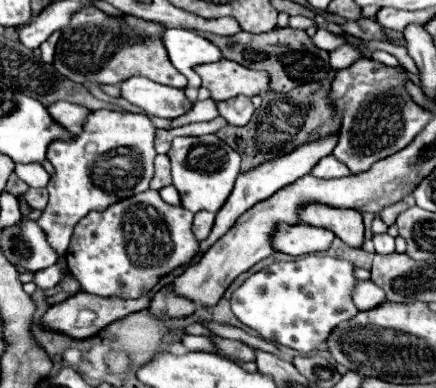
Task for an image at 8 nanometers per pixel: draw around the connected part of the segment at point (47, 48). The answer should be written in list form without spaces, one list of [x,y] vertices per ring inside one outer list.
[[[56,31],[50,36],[50,38],[48,38],[48,40],[46,40],[46,42],[44,42],[44,44],[42,44],[42,46],[40,46],[40,50],[42,50],[42,60],[44,60],[44,62],[48,62],[48,64],[52,62],[54,48],[56,48],[56,42],[58,42],[60,36],[61,32]]]

